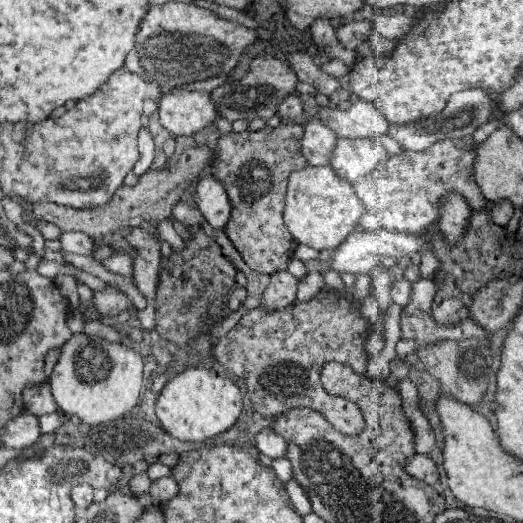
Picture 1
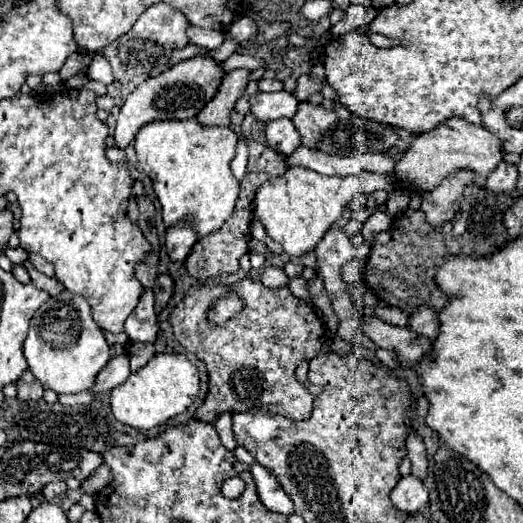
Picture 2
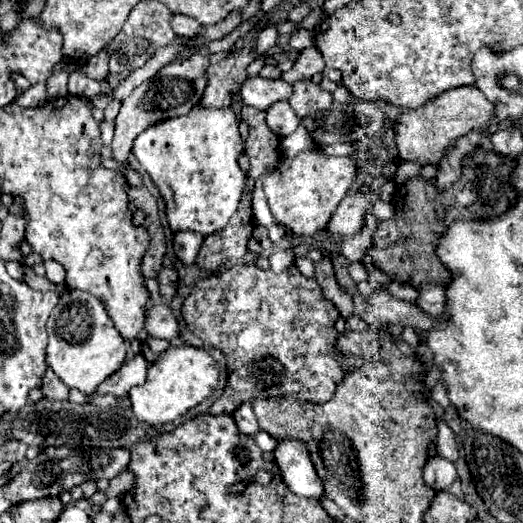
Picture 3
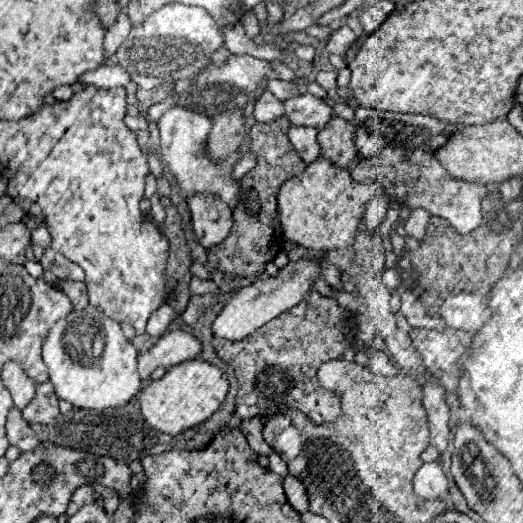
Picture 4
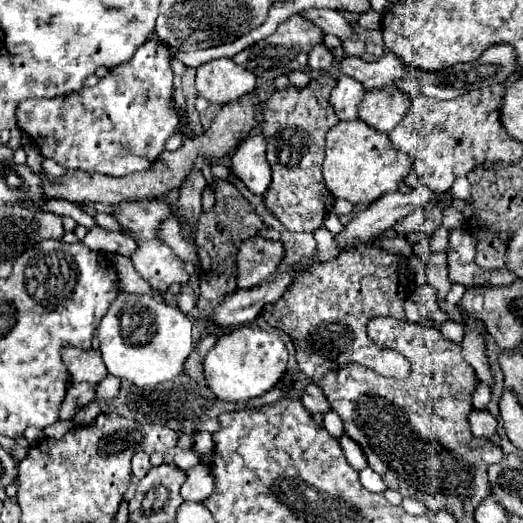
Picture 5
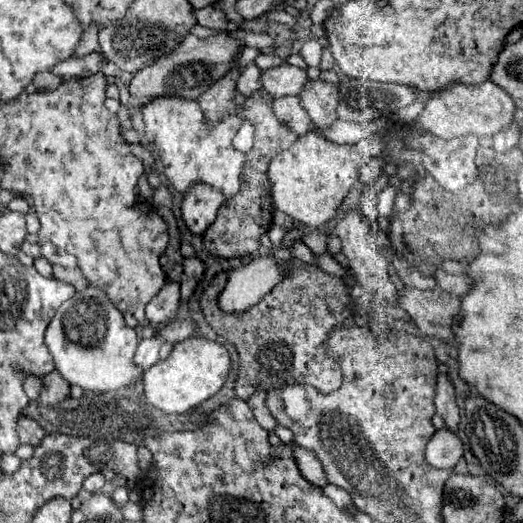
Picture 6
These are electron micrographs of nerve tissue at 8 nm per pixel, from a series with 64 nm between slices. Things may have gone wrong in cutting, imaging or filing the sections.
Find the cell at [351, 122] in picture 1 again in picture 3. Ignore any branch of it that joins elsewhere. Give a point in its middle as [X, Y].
[257, 92]

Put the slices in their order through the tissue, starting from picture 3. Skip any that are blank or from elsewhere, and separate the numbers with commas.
3, 2, 6, 4, 5, 1

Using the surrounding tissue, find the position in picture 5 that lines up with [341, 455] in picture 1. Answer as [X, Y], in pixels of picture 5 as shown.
[395, 409]

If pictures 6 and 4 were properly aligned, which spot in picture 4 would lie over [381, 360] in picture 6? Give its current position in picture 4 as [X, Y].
[375, 392]

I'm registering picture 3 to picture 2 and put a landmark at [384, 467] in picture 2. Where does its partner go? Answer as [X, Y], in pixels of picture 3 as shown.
[411, 444]

